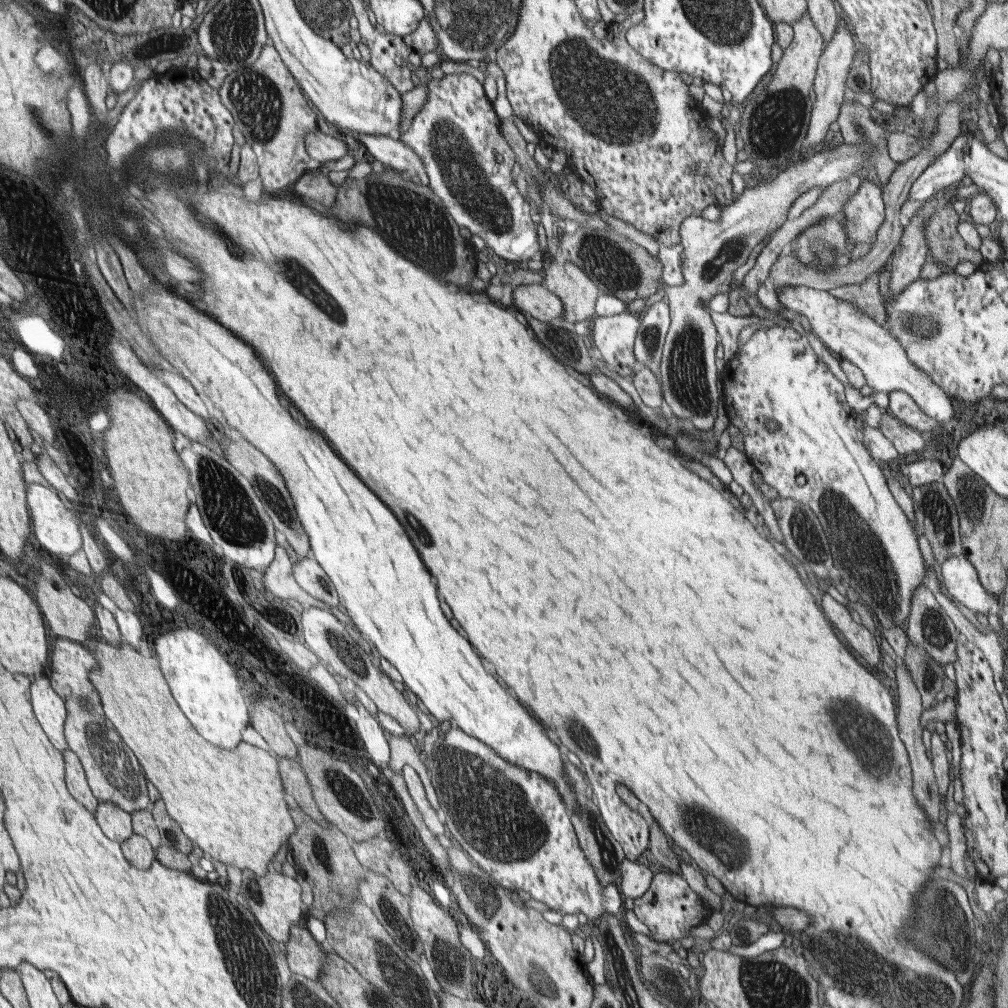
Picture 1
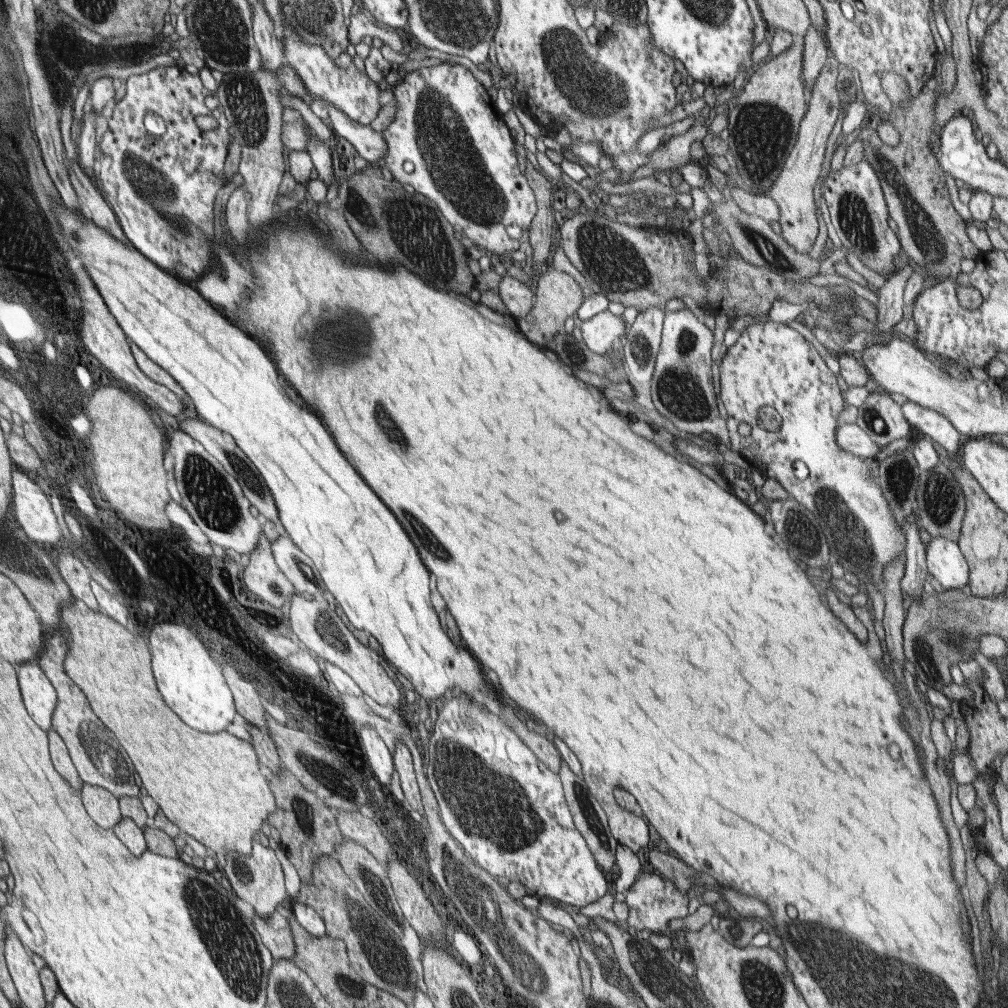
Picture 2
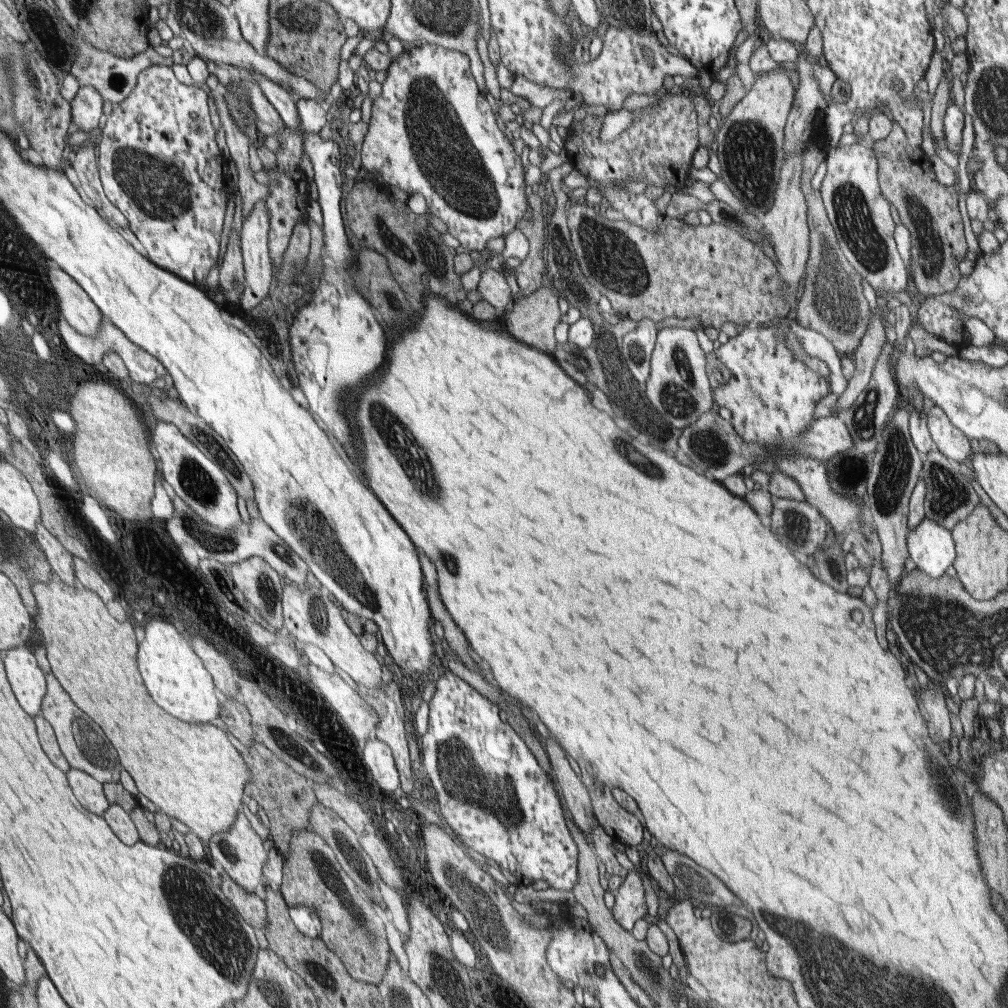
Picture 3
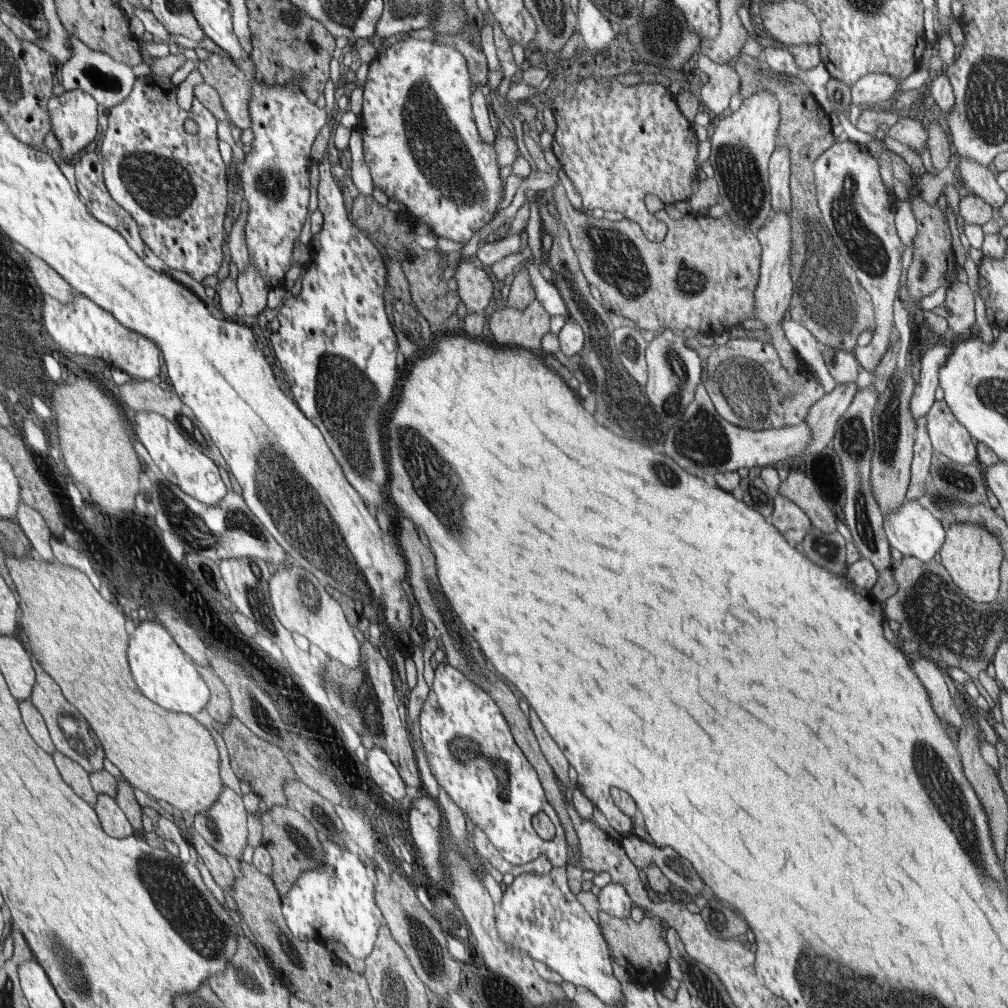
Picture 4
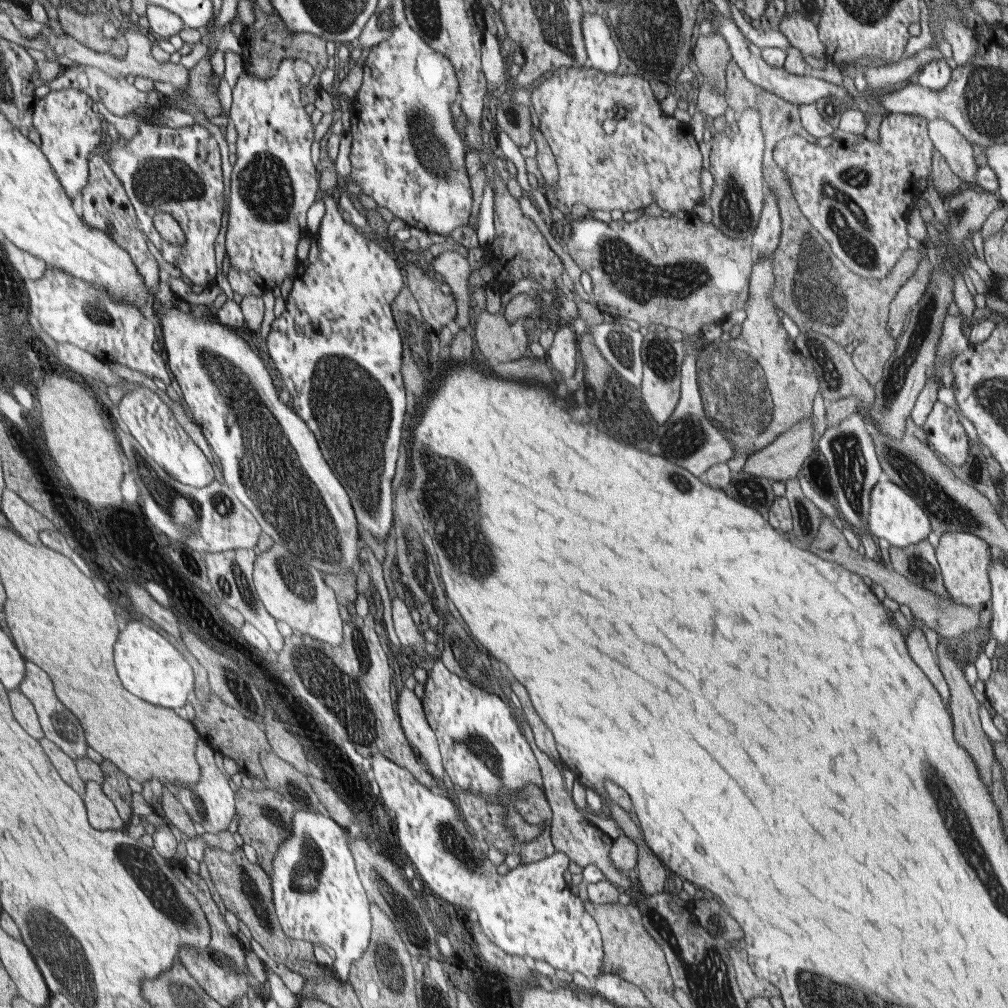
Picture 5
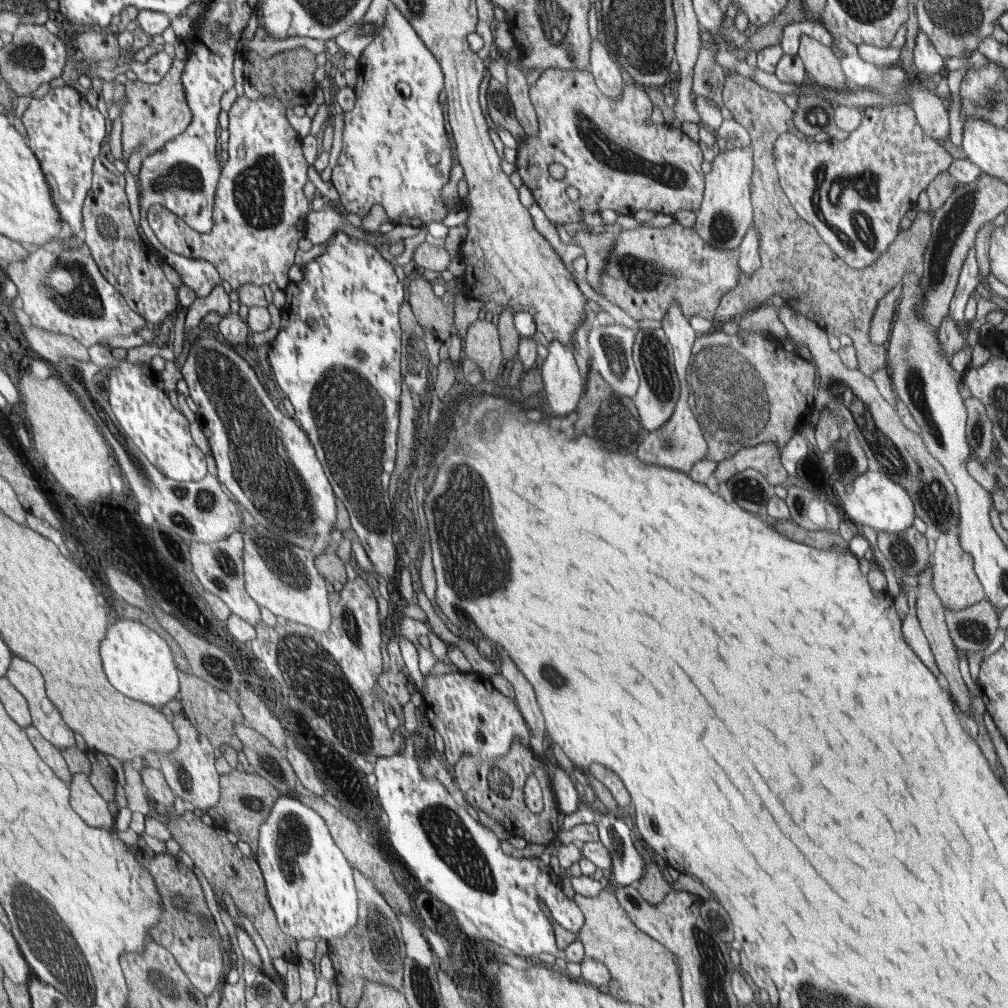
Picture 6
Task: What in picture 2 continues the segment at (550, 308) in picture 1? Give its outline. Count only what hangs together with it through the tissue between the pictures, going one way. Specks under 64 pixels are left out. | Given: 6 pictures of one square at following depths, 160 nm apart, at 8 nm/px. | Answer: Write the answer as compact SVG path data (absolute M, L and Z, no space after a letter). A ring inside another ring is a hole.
M504 276L500 281L498 292L510 315L524 317L532 310L535 299L532 283L523 284L516 278Z

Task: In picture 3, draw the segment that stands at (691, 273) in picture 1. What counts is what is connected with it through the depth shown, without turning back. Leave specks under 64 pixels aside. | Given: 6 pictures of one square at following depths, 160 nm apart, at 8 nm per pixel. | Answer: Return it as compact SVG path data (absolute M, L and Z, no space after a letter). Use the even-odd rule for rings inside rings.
M676 326L659 330L652 351L645 393L652 406L674 428L682 429L694 424L699 416L717 407L713 389L706 375L706 355L698 343L694 330Z

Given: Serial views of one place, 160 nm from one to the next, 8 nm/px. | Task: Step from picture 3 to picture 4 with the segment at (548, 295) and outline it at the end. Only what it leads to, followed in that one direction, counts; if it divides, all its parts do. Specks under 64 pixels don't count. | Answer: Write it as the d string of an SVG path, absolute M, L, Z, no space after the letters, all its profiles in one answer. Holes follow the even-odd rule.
M534 299L525 309L506 305L488 312L487 327L501 347L522 347L542 352L542 339L550 333L551 314Z

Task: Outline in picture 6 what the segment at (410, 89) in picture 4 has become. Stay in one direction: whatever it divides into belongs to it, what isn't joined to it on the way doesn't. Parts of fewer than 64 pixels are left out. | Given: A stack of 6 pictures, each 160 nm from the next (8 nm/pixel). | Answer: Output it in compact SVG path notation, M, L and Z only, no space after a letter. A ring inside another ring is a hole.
M391 2L377 37L358 59L359 85L356 87L355 107L344 113L342 151L334 168L331 182L340 194L338 206L344 213L364 218L374 204L380 204L394 224L419 228L428 222L443 222L449 216L442 202L442 190L450 180L452 148L446 134L444 110L438 96L444 89L445 76L440 62L418 36L411 21ZM398 82L407 83L412 94L404 98L398 92ZM428 152L440 156L437 164L426 160Z

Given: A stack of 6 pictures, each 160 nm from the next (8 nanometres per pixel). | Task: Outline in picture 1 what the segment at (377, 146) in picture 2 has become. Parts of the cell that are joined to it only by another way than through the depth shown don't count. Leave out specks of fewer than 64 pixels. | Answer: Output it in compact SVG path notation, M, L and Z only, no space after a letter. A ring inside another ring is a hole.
M355 134L355 137L364 144L376 160L396 170L404 170L404 172L408 170L410 174L414 172L418 174L422 184L428 184L429 176L424 163L412 147L384 135Z

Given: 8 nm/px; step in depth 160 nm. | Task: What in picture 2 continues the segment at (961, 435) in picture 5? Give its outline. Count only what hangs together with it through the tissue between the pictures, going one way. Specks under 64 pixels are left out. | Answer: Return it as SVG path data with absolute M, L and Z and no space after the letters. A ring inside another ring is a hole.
M912 401L904 402L901 409L914 431L920 431L926 438L932 438L952 454L960 450L962 436L945 416Z

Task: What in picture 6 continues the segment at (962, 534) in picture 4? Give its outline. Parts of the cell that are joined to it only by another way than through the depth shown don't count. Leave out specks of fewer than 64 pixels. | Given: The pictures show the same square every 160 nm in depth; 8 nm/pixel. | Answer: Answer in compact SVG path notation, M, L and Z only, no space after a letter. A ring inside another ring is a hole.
M956 531L940 534L931 562L933 564L933 588L934 593L940 598L946 609L960 610L976 605L985 599L985 593L978 575L974 571L974 562L968 552L962 550L958 544Z

